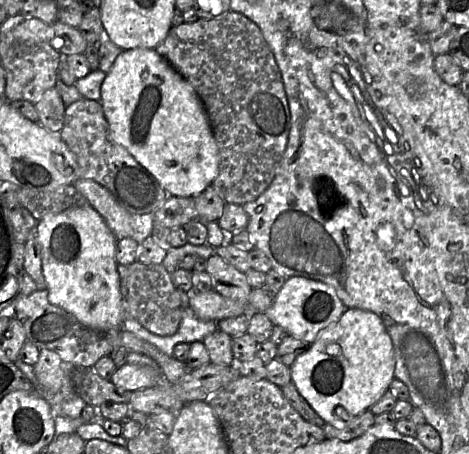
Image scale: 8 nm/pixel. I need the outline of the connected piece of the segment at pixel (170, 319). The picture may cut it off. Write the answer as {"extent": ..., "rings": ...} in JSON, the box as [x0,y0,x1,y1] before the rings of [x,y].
{"extent":[125,260,184,336],"rings":[[[136,260],[128,265],[125,310],[144,328],[160,336],[175,334],[182,320],[184,306],[178,289],[162,264],[145,264]]]}

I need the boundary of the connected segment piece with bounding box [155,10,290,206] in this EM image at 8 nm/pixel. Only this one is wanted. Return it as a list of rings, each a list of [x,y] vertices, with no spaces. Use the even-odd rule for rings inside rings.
[[[229,10],[216,18],[198,18],[193,23],[172,26],[155,50],[191,84],[203,105],[219,151],[219,173],[211,186],[226,203],[243,206],[255,201],[278,173],[290,130],[281,71],[260,28],[243,14]]]

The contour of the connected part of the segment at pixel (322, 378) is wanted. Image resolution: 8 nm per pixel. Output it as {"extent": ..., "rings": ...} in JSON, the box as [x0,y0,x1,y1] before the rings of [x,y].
{"extent":[290,308,395,428],"rings":[[[346,308],[335,323],[320,330],[309,349],[290,366],[292,382],[325,423],[343,428],[352,417],[370,410],[395,379],[394,347],[382,319],[372,311]]]}

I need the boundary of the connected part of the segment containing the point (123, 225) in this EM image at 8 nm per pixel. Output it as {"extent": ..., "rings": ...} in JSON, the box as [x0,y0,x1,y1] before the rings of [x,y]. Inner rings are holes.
{"extent":[73,178,153,243],"rings":[[[79,178],[73,186],[103,217],[117,240],[132,238],[141,243],[146,237],[152,235],[153,213],[139,215],[128,212],[107,188],[94,180]]]}

